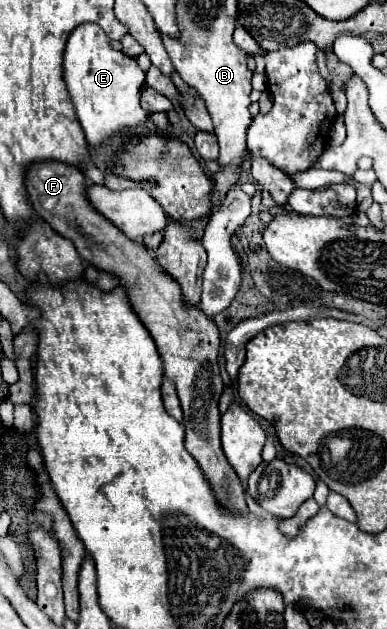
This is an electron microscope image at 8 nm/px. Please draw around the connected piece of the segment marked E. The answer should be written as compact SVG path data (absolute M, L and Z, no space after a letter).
M80 24L70 34L64 50L64 82L90 148L96 150L116 132L136 130L148 122L148 114L140 106L144 78L146 74L134 58L110 48L110 38L100 26Z

